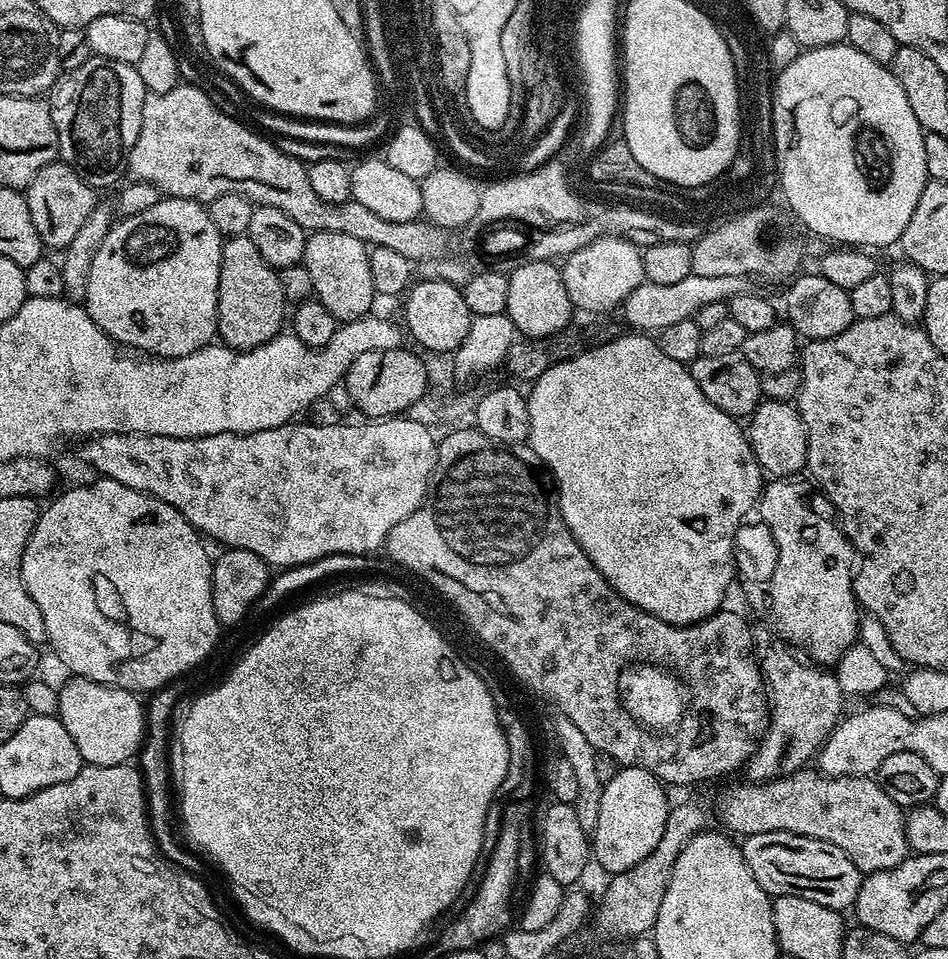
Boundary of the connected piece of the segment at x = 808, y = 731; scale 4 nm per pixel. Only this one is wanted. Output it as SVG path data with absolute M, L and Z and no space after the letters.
M768 648L759 653L760 672L764 675L764 682L768 689L768 702L770 715L768 717L768 730L755 754L748 759L746 765L747 779L752 782L776 780L780 776L789 776L801 771L808 759L815 757L827 740L830 733L836 729L842 719L840 703L845 702L846 696L841 692L835 675L807 659L795 656L788 648Z

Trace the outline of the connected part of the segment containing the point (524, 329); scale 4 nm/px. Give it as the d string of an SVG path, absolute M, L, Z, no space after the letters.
M546 260L520 262L511 269L510 298L507 315L514 322L517 333L524 338L547 338L555 336L573 323L574 309L566 294L564 278L559 267Z

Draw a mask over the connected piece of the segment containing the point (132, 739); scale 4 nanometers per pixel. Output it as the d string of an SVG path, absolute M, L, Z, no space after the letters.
M85 676L68 678L58 691L58 719L66 726L66 734L74 738L85 764L118 766L129 763L139 753L146 731L146 708L137 693L99 684Z

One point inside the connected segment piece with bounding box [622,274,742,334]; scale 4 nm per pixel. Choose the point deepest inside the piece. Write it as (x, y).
(650, 308)

